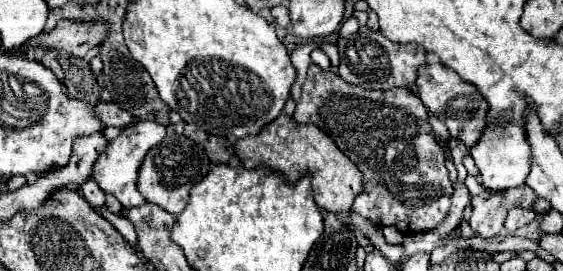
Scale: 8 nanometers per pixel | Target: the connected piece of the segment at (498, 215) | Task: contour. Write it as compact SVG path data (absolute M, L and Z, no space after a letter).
M528 185L506 191L492 191L488 187L484 189L486 189L486 197L478 197L478 195L470 197L470 205L472 205L470 225L482 239L492 239L504 229L506 215L512 207L524 207L534 211L534 201L538 195Z

